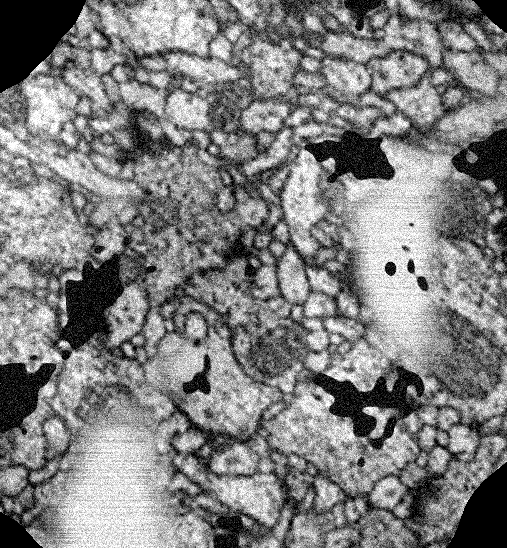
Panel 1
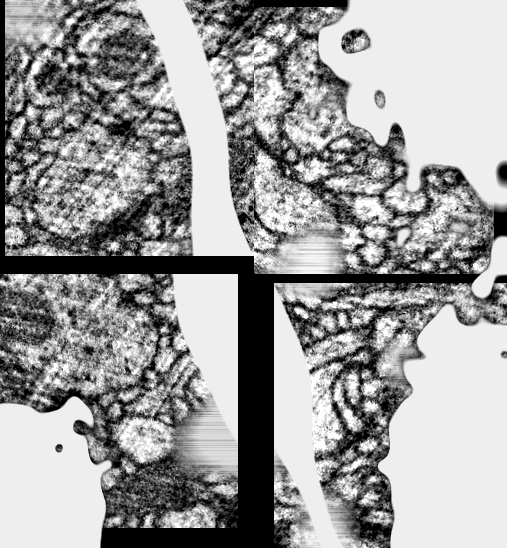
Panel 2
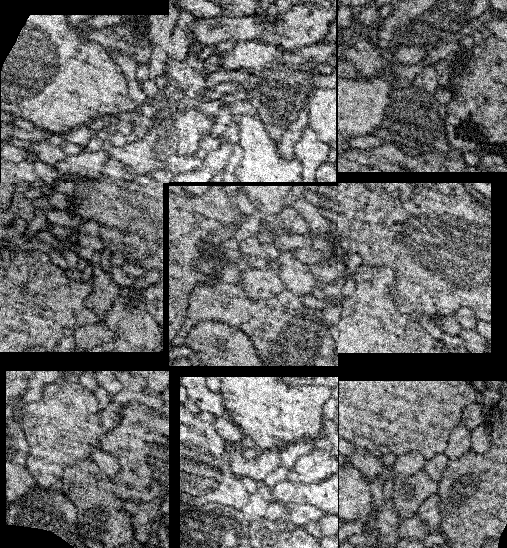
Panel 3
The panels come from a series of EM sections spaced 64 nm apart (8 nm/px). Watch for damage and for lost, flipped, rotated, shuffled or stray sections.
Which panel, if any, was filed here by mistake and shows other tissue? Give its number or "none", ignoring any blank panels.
none

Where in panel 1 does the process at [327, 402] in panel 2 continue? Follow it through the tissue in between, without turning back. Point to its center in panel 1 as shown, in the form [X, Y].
[310, 193]

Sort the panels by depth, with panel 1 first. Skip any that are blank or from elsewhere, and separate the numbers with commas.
1, 3, 2

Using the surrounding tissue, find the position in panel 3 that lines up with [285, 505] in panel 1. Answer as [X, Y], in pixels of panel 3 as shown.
[373, 489]

